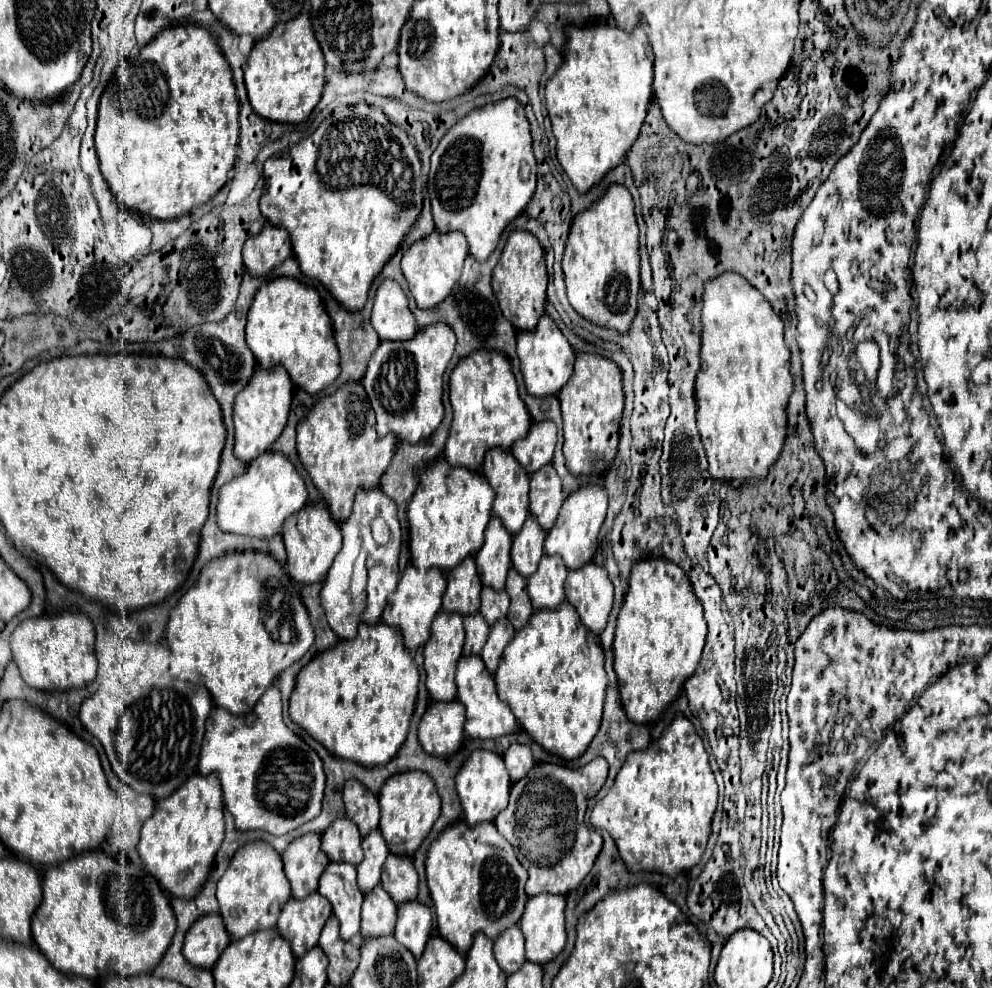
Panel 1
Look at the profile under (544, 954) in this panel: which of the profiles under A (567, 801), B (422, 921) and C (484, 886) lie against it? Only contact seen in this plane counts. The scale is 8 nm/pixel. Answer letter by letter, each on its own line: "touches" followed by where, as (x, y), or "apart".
A: touches (548, 893)
B: apart
C: touches (524, 910)

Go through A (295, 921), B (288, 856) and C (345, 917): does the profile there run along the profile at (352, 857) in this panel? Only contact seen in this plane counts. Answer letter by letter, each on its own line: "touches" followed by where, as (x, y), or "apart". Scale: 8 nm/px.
A: apart
B: touches (322, 849)
C: touches (344, 861)

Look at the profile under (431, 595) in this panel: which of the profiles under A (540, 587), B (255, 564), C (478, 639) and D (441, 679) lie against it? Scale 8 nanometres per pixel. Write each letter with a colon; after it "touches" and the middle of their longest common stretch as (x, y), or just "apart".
A: apart
B: apart
C: apart
D: touches (431, 628)

